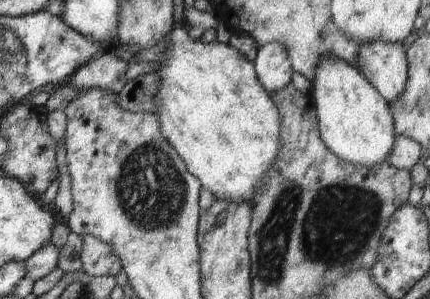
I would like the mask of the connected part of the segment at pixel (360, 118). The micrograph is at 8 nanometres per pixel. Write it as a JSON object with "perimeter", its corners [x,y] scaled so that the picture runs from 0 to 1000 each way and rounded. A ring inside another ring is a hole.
{"perimeter":[[[774,187],[737,201],[721,324],[733,351],[744,455],[788,532],[851,562],[900,542],[921,462],[912,371],[888,311],[835,231]]]}

